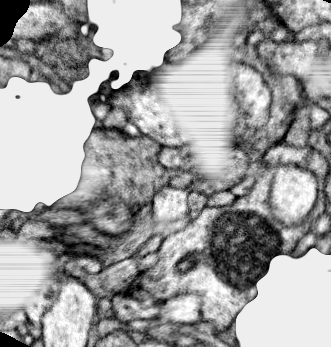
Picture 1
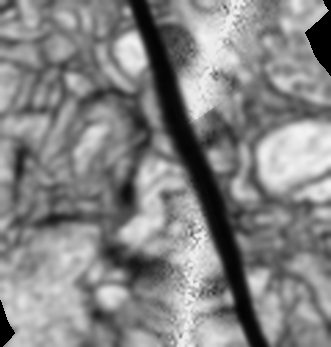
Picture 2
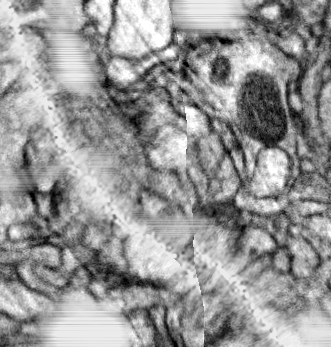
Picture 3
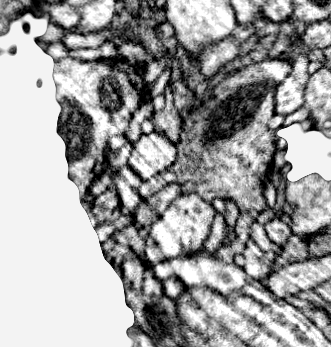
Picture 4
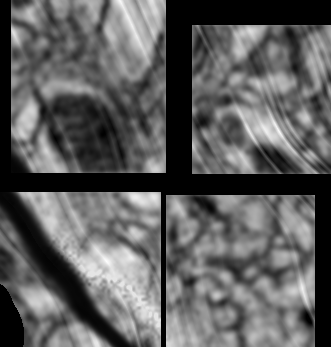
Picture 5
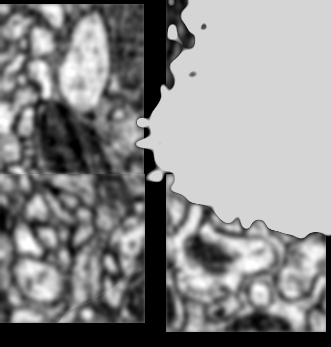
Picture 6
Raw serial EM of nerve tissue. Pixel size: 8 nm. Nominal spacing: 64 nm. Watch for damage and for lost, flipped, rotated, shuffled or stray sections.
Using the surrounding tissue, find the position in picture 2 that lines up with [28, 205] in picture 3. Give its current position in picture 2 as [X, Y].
[211, 319]

